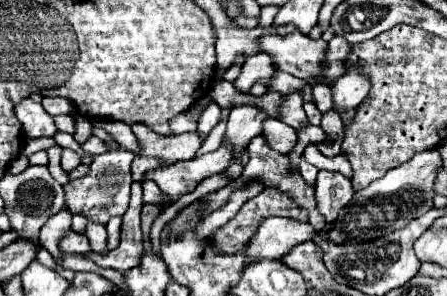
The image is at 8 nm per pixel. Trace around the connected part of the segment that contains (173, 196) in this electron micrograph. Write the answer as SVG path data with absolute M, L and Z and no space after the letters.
M227 142L221 146L197 159L189 161L179 161L171 167L159 167L151 169L145 173L147 179L155 181L159 189L165 193L165 197L173 203L181 195L191 193L205 177L215 175L215 173L224 173L229 167L232 159L232 148Z

